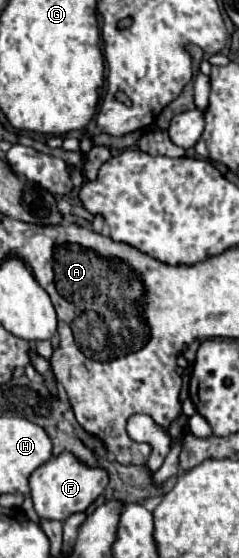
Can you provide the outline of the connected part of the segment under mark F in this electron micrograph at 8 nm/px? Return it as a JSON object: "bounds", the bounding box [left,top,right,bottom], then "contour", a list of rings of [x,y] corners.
{"bounds":[30,451,108,521],"contour":[[[64,451],[58,457],[52,457],[44,465],[40,465],[30,475],[30,489],[32,489],[32,501],[38,517],[42,519],[58,519],[64,521],[72,513],[86,511],[94,499],[106,489],[108,485],[108,473],[102,467],[88,467],[84,465],[76,455]]]}

